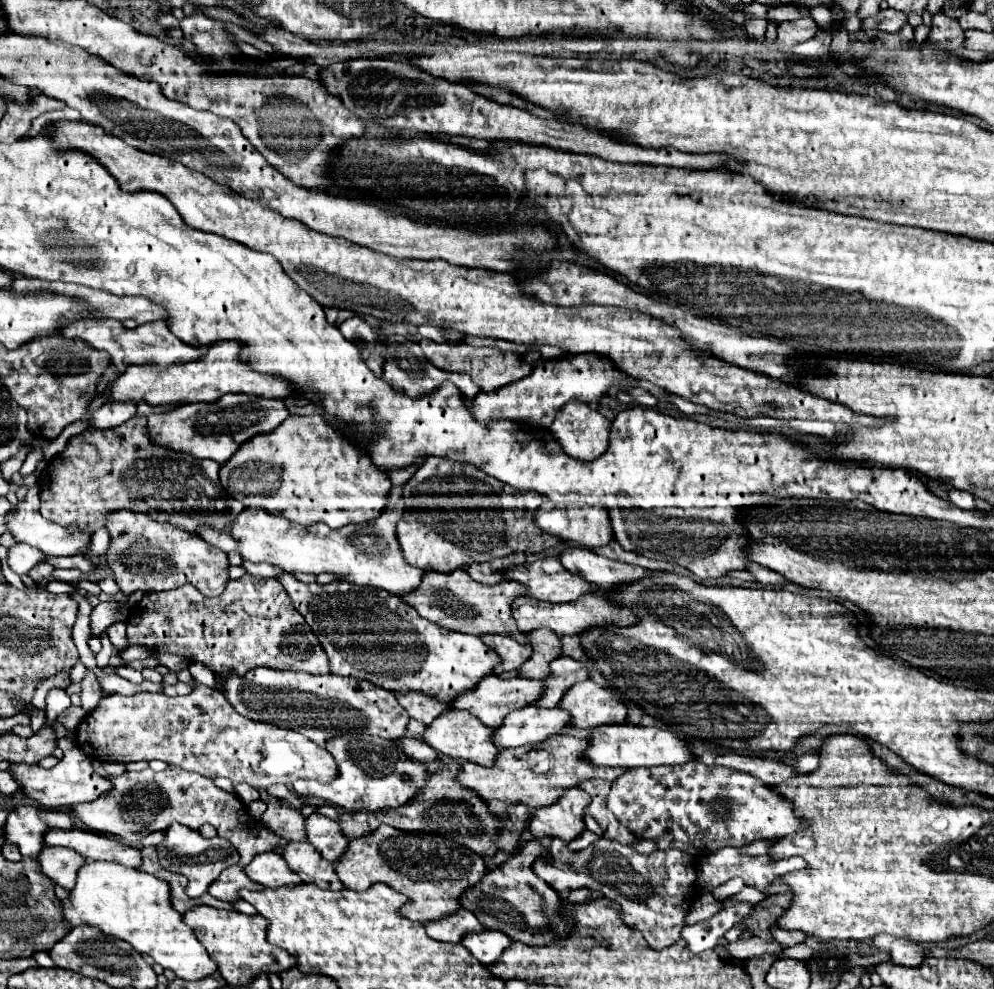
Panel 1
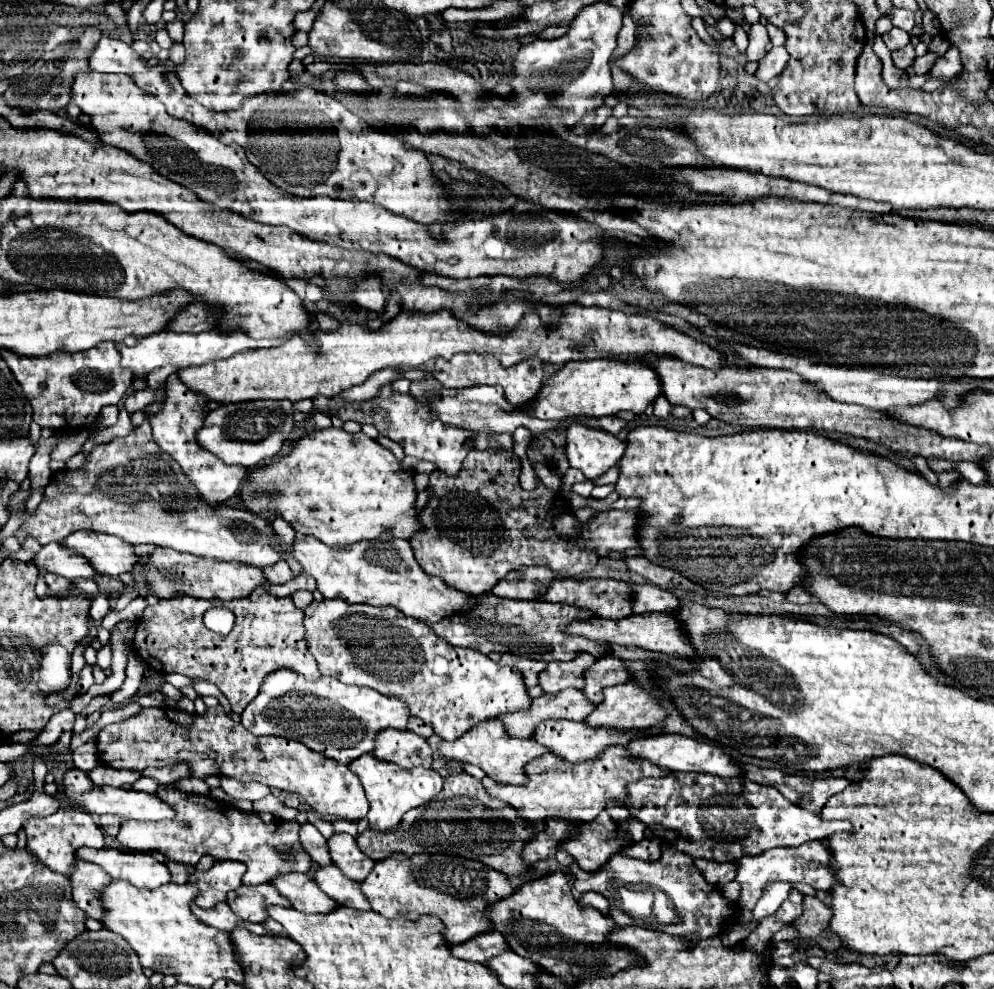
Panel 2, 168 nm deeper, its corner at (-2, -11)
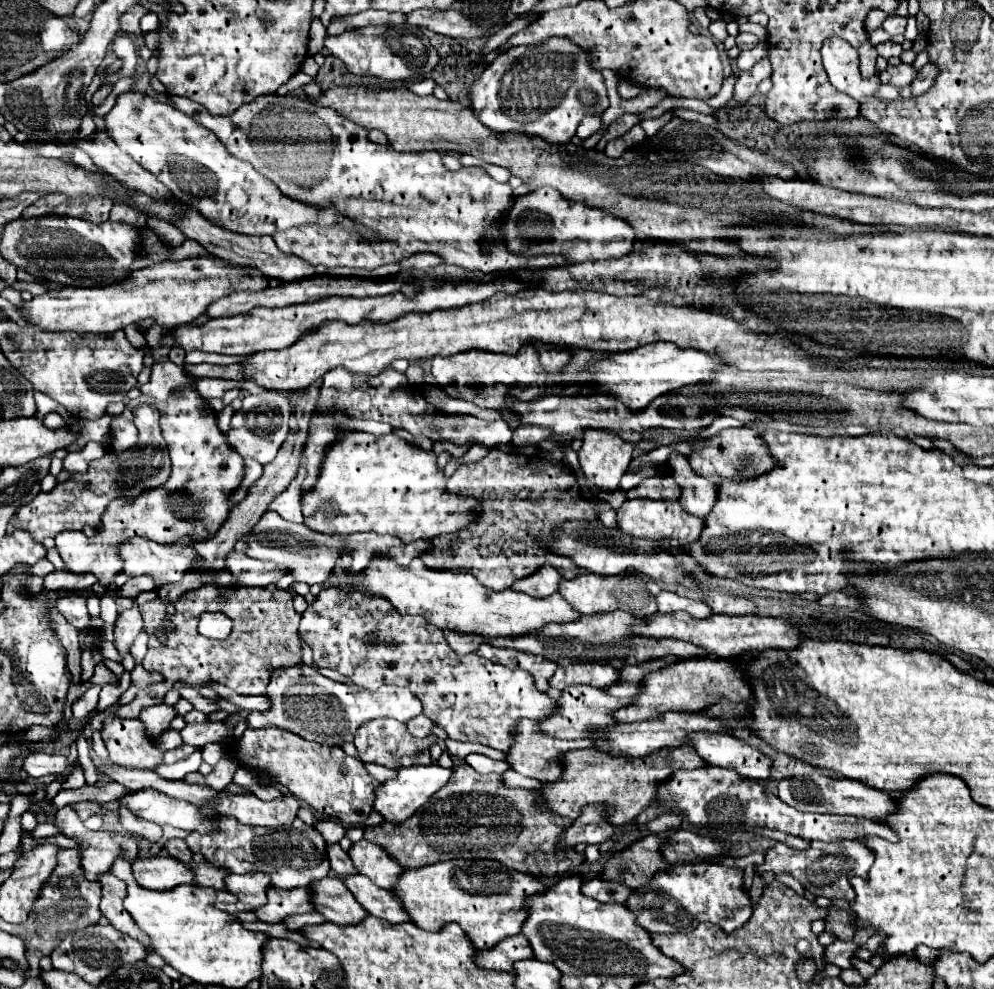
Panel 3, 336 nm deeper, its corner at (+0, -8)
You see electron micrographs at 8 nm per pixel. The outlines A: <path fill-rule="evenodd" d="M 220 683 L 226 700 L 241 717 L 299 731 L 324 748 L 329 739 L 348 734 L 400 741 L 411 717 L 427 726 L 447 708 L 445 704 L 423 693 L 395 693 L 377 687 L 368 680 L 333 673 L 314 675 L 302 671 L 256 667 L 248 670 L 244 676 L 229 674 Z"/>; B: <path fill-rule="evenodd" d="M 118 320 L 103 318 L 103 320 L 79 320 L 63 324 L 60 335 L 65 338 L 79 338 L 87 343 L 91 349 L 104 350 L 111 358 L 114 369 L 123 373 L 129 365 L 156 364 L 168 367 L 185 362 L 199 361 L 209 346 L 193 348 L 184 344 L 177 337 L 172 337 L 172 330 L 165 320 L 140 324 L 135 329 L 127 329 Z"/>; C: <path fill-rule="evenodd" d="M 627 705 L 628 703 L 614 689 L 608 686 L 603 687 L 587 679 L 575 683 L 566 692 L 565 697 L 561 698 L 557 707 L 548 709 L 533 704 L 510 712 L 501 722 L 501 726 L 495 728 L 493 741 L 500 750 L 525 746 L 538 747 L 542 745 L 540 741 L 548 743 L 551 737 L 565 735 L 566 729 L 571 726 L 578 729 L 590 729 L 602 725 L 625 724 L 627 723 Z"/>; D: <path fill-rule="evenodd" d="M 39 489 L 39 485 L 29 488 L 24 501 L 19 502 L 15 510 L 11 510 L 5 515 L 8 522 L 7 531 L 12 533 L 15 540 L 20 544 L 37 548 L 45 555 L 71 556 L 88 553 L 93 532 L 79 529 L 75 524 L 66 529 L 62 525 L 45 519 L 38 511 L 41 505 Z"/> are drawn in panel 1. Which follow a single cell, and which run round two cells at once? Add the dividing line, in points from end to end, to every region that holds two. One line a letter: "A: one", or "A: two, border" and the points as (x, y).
A: two, border (395, 693), (395, 699), (410, 717)
B: one
C: two, border (557, 706), (562, 708), (571, 717), (572, 725)
D: one

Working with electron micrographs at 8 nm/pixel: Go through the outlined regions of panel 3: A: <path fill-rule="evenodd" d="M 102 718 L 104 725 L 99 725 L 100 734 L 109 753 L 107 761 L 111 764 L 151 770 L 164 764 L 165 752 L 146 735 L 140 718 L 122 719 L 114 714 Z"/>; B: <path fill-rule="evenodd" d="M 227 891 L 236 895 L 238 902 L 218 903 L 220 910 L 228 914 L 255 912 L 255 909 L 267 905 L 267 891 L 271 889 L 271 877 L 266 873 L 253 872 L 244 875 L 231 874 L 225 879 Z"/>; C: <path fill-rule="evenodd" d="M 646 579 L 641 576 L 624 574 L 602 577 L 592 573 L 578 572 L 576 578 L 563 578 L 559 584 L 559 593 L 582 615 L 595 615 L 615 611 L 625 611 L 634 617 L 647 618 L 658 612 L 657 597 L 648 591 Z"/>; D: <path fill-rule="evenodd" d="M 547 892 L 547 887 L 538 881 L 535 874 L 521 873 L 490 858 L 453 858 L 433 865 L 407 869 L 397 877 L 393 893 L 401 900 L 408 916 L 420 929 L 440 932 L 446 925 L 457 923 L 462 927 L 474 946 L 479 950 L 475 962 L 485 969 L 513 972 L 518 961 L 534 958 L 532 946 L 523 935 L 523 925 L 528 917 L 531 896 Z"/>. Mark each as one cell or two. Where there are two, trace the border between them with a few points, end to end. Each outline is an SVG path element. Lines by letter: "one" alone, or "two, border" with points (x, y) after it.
A: one
B: one
C: one
D: two, border (521, 932), (501, 940), (494, 947), (479, 950)

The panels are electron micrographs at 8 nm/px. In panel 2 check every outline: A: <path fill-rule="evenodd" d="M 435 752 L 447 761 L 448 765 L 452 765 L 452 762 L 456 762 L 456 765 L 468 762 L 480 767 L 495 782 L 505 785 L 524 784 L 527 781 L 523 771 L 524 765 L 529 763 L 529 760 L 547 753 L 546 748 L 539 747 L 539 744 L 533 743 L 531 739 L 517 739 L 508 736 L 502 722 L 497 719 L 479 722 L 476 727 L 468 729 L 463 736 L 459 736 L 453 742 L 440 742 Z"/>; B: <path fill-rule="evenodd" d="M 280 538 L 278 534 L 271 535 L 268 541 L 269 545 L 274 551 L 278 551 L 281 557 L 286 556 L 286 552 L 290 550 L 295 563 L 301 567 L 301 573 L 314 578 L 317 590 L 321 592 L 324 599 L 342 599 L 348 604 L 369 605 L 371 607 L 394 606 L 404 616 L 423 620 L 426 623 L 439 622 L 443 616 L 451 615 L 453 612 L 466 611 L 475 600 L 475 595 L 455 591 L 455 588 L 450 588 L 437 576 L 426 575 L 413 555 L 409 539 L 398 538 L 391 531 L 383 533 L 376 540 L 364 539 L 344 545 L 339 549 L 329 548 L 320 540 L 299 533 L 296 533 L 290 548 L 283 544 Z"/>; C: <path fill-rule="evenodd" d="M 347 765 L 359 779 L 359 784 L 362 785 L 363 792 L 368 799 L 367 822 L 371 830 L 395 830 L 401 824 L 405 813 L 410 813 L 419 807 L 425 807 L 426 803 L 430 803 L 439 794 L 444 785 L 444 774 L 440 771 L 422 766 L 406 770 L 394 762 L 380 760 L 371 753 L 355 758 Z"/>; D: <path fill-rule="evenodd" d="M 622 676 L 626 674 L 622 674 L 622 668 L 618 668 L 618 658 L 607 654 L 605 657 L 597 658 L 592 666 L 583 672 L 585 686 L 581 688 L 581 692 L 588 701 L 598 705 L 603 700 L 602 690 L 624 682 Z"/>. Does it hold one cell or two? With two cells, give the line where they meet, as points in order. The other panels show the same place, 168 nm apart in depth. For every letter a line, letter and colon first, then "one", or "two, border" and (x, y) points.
A: one
B: one
C: one
D: one

